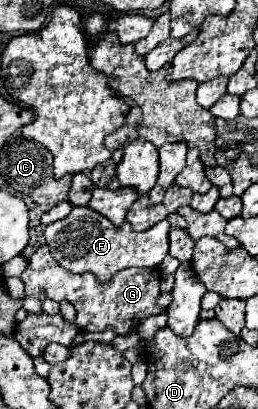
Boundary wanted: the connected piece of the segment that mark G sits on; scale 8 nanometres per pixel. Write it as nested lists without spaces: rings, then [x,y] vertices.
[[[43,244],[37,248],[37,252],[29,258],[27,270],[21,274],[21,280],[25,284],[25,294],[37,296],[39,290],[45,290],[47,296],[55,302],[71,302],[77,310],[77,322],[79,330],[83,332],[97,332],[105,328],[115,328],[117,334],[129,334],[137,330],[137,324],[153,314],[163,312],[163,308],[157,308],[155,298],[159,296],[159,270],[157,268],[125,268],[109,282],[101,282],[95,274],[73,274],[65,268],[61,268],[49,254],[47,246]]]

